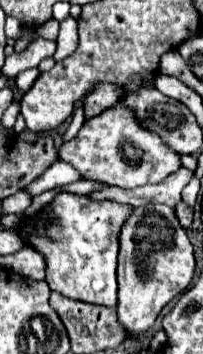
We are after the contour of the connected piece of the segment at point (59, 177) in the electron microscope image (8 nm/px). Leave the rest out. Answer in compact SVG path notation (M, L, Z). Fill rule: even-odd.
M60 160L60 162L54 162L54 166L50 166L42 174L42 178L36 178L26 190L32 196L36 196L36 194L42 194L46 190L54 190L58 186L66 186L66 184L72 184L78 180L82 180L82 174L74 166L70 166L68 162Z

